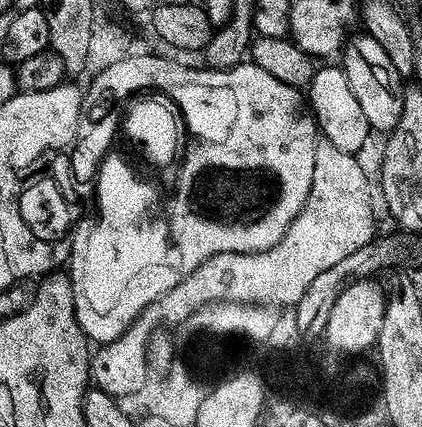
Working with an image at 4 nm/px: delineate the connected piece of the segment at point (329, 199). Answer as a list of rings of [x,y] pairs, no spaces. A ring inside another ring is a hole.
[[[317,140],[310,195],[279,243],[260,253],[219,252],[204,260],[159,301],[140,311],[123,335],[97,348],[98,353],[90,361],[95,388],[118,398],[143,387],[150,377],[145,348],[151,334],[158,326],[166,325],[162,323],[183,326],[194,311],[223,298],[234,278],[238,277],[239,302],[259,307],[294,305],[315,277],[368,244],[376,233],[372,191],[363,167],[356,160],[353,154],[338,150],[328,140]]]

